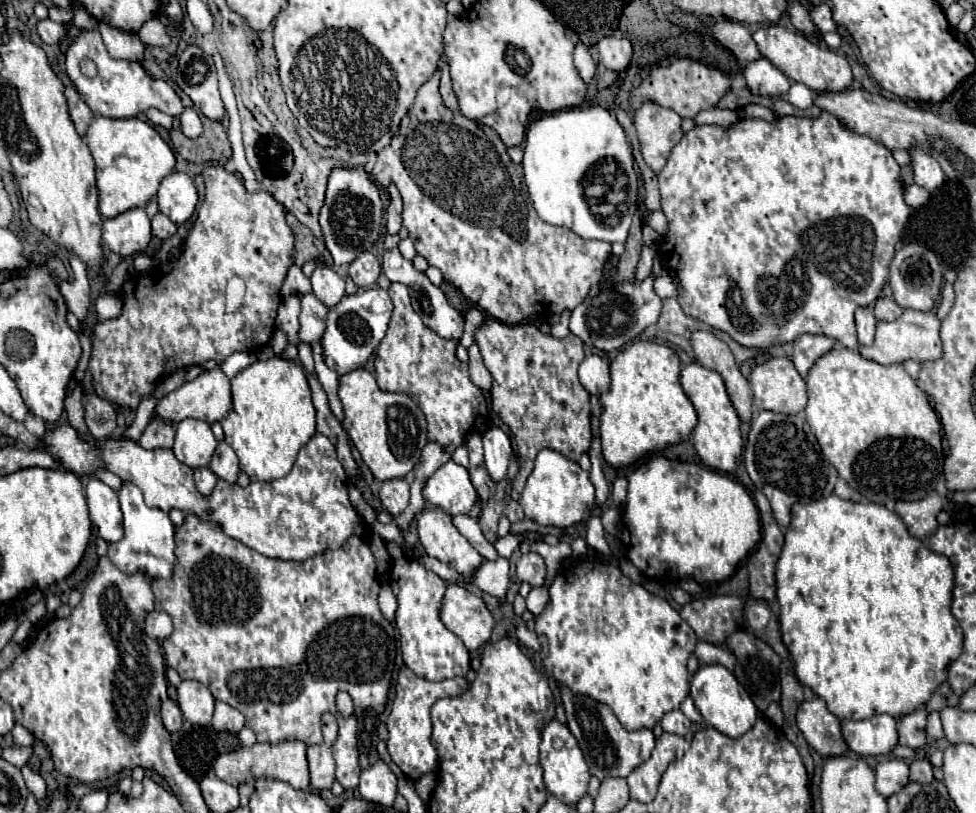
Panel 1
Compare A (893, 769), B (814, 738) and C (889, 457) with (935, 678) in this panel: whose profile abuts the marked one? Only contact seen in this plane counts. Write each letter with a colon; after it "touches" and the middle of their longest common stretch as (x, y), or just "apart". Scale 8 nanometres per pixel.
A: apart
B: touches (827, 708)
C: touches (875, 502)

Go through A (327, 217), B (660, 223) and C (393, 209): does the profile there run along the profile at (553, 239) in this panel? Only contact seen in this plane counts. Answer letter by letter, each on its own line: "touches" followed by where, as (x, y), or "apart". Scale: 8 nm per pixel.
A: touches (376, 183)
B: apart
C: touches (400, 196)

